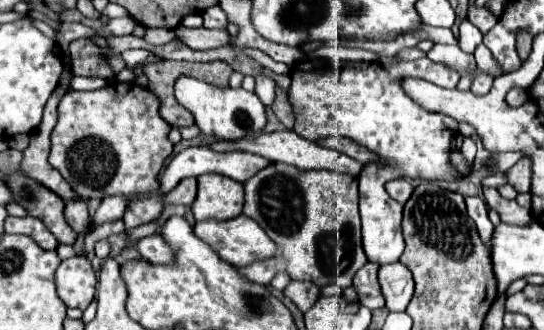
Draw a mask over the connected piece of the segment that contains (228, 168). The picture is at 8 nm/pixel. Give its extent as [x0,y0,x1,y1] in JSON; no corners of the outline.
[159,147,267,195]

